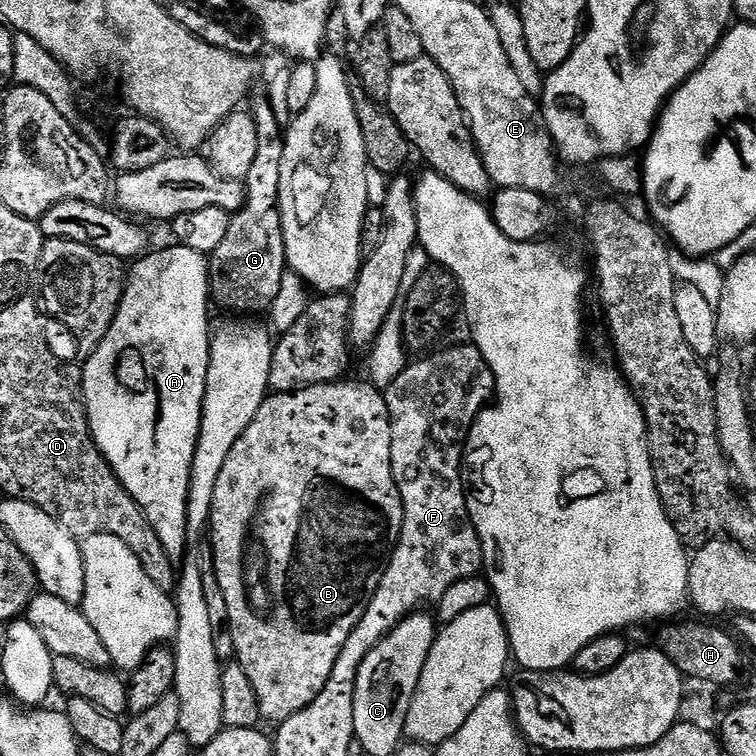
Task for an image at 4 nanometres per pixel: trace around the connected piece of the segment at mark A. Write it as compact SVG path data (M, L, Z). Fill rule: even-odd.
M171 247L161 252L149 251L131 265L114 322L104 341L82 364L82 375L88 425L98 450L134 502L138 502L154 526L162 546L166 546L170 558L173 562L180 562L190 548L186 516L190 466L194 462L194 450L200 433L210 362L210 264L203 252Z

